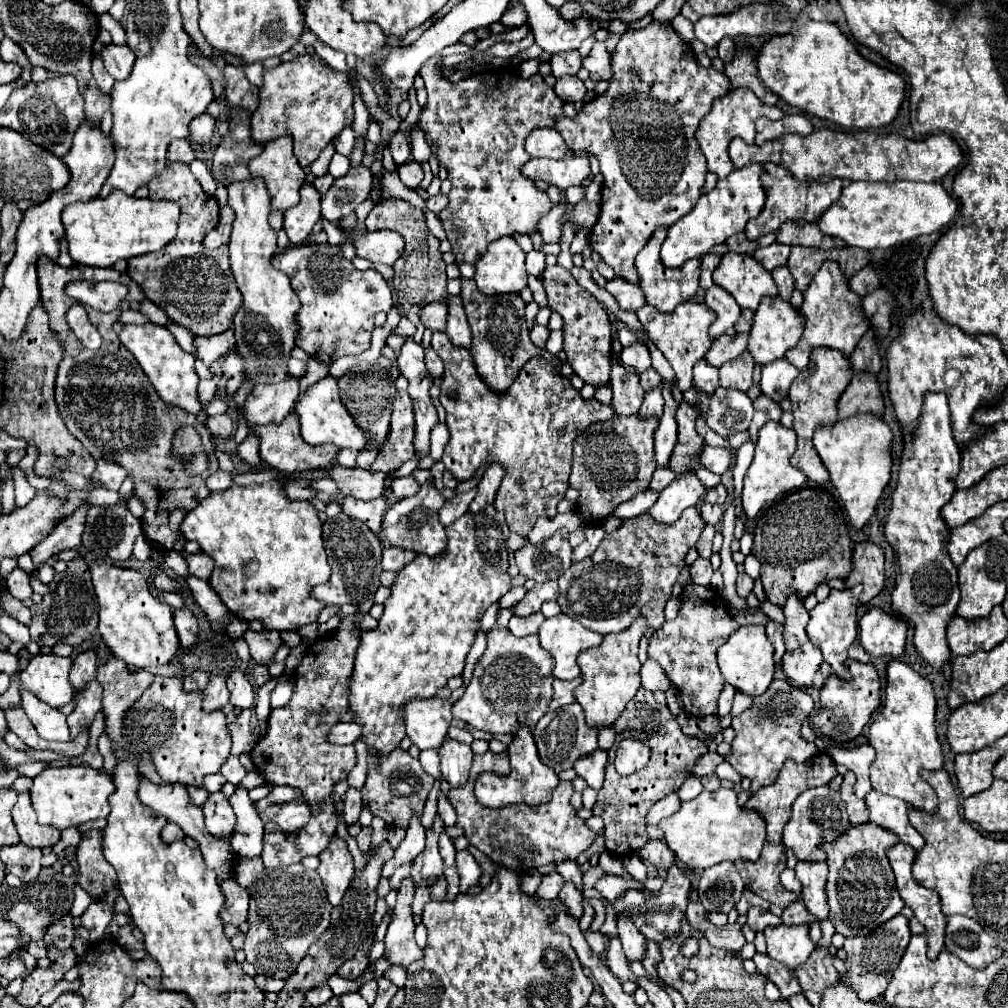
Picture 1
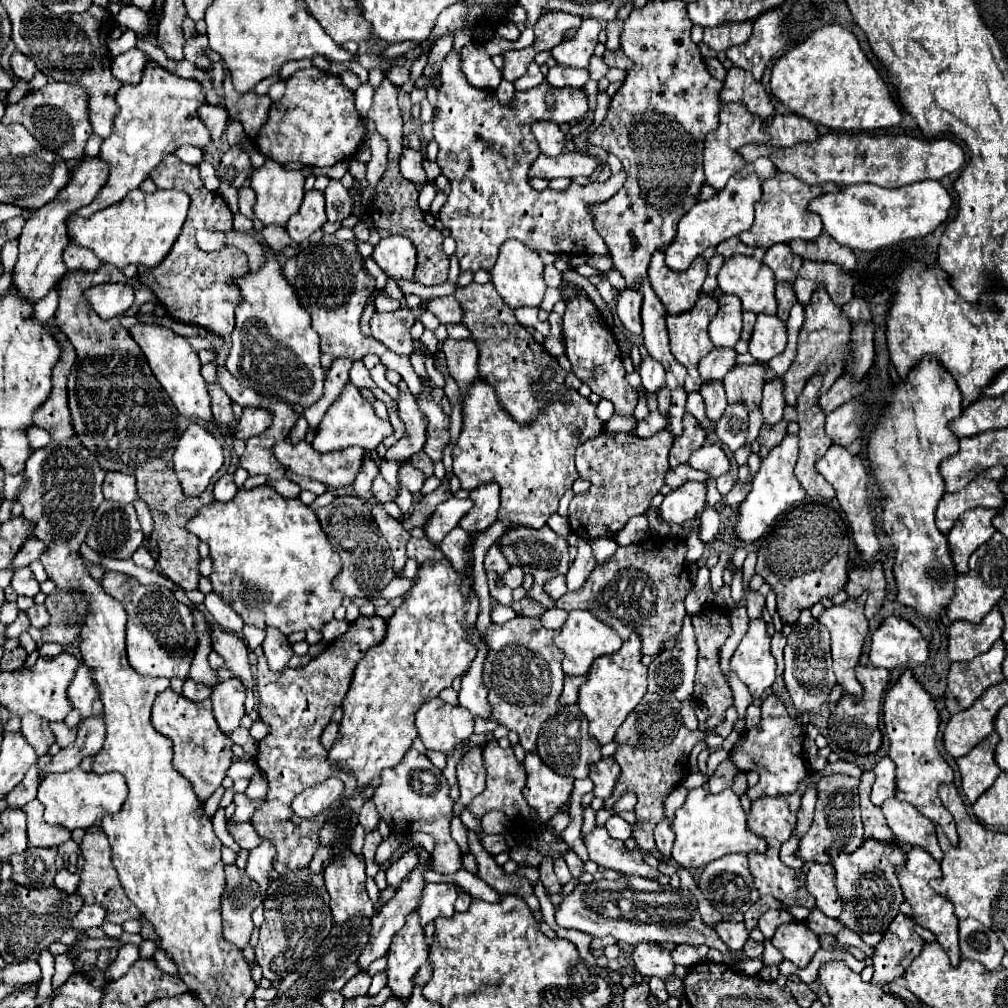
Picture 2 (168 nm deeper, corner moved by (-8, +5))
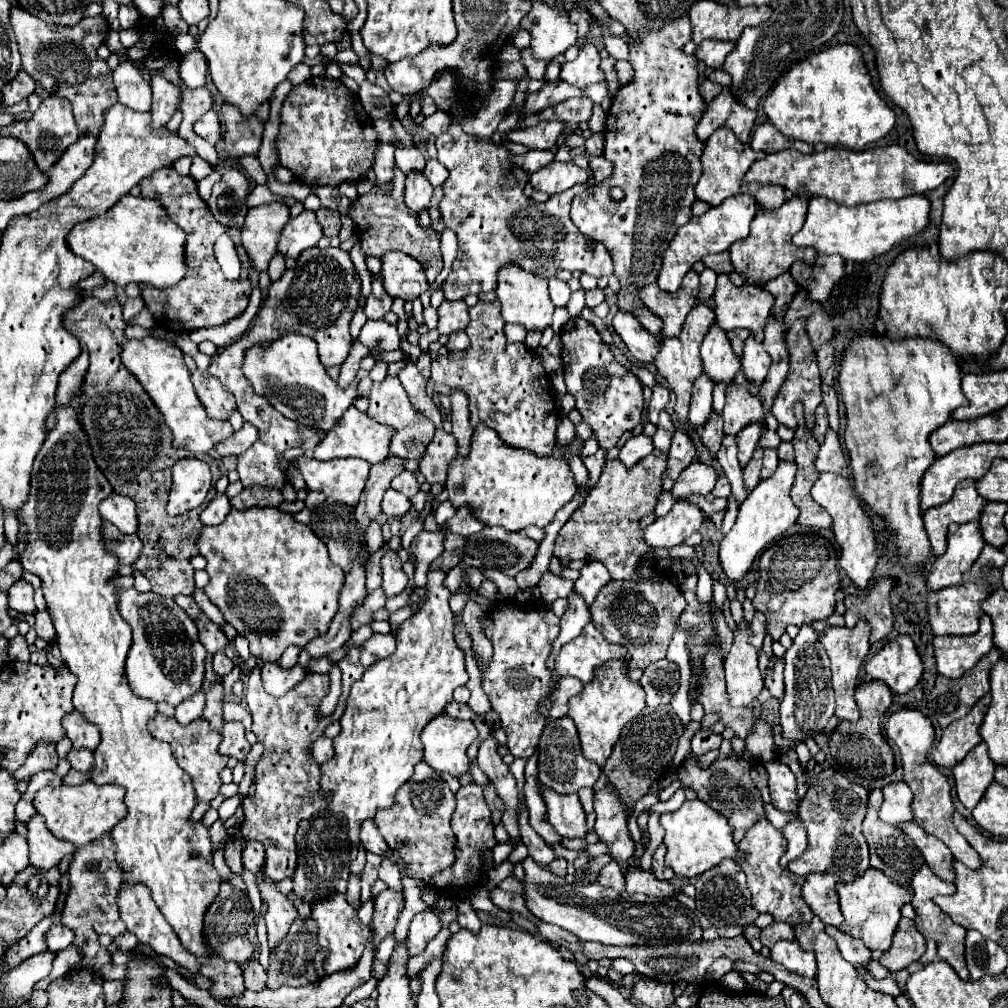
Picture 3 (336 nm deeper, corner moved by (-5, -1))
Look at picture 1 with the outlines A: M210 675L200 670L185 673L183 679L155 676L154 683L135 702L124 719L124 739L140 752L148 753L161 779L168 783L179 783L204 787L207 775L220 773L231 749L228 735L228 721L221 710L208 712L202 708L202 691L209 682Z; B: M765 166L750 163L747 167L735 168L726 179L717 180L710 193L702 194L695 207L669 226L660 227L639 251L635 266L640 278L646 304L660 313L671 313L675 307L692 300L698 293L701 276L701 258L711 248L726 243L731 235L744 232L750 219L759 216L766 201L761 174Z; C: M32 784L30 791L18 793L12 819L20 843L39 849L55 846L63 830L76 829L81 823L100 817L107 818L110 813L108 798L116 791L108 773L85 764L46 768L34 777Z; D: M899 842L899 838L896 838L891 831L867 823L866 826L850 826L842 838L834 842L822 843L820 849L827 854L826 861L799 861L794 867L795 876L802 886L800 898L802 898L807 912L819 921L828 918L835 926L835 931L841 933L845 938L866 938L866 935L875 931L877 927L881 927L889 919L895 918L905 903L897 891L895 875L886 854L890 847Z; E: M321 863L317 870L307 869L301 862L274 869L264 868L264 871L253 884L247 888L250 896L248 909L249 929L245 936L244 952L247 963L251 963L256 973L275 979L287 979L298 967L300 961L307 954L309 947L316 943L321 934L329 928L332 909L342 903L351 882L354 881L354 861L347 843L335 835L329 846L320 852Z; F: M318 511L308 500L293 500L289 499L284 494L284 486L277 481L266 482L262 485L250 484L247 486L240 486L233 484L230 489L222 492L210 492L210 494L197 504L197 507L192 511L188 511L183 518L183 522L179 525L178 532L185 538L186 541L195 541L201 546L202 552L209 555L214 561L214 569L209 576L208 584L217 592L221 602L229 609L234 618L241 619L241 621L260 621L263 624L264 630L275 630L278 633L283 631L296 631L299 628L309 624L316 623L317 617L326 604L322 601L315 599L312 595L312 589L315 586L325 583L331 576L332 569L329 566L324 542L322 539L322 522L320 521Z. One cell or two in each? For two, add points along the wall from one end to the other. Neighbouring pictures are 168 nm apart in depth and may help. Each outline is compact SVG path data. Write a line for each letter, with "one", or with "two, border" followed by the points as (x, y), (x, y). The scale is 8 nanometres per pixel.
A: two, border (182, 679), (182, 688), (186, 692), (194, 690), (201, 692)
B: two, border (667, 228), (659, 249), (660, 261), (664, 266), (673, 269), (691, 258), (700, 258)
C: two, border (28, 791), (30, 803), (37, 820), (43, 825), (54, 826), (61, 832)
D: two, border (825, 861), (827, 866), (825, 893), (829, 908), (828, 917)
E: two, border (317, 870), (316, 873), (324, 887), (326, 898), (333, 908)
F: one

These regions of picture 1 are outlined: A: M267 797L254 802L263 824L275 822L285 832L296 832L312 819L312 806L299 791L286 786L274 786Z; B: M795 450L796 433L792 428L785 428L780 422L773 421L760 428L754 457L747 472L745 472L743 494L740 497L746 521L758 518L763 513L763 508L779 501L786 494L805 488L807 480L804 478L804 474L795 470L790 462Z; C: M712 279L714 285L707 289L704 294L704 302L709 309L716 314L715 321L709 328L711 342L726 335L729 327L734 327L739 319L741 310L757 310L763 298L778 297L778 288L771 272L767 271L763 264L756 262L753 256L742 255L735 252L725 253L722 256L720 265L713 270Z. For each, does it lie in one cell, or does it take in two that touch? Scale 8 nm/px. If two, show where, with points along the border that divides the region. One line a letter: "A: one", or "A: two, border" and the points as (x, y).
A: two, border (301, 797), (271, 804), (258, 812)
B: one
C: two, border (714, 285), (721, 286), (726, 290), (742, 309)

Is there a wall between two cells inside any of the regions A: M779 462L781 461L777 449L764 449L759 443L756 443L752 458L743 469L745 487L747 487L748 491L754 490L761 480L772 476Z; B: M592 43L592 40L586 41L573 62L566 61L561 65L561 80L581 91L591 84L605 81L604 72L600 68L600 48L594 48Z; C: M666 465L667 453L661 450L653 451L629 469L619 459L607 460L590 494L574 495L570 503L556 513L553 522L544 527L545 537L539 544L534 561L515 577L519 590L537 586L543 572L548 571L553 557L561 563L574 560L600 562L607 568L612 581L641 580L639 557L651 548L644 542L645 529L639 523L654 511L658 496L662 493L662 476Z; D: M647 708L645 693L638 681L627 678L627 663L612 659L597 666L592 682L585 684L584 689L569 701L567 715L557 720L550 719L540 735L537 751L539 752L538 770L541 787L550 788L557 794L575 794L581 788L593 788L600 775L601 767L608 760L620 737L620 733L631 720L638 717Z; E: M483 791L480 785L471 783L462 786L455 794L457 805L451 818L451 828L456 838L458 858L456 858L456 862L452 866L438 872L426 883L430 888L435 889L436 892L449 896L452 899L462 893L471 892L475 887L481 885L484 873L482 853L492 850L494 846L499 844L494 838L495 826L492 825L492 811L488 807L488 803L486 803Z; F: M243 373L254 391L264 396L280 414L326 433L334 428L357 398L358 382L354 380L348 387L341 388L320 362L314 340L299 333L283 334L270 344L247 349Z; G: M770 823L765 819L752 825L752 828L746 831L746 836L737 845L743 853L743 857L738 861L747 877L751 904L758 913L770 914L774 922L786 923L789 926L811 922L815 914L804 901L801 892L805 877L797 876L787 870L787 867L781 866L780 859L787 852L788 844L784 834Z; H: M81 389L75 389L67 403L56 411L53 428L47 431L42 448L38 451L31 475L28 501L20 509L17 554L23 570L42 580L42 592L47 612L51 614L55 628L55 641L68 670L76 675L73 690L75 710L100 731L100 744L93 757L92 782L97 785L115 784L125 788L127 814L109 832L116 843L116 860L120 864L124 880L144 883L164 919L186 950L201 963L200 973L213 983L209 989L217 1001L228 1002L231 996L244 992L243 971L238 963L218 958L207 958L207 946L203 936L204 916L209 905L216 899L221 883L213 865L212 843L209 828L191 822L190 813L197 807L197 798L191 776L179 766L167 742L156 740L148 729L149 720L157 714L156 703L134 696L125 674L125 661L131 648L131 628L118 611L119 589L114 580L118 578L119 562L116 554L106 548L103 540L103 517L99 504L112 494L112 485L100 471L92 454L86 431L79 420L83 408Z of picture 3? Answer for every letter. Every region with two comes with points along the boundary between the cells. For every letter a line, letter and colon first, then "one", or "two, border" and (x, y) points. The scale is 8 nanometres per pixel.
A: two, border (765, 449), (762, 453), (762, 465), (759, 473), (761, 479)
B: one
C: two, border (587, 496), (583, 504), (561, 526), (555, 535), (551, 554), (553, 556)
D: two, border (566, 715), (575, 726), (581, 752), (600, 767)
E: one
F: one
G: one
H: one

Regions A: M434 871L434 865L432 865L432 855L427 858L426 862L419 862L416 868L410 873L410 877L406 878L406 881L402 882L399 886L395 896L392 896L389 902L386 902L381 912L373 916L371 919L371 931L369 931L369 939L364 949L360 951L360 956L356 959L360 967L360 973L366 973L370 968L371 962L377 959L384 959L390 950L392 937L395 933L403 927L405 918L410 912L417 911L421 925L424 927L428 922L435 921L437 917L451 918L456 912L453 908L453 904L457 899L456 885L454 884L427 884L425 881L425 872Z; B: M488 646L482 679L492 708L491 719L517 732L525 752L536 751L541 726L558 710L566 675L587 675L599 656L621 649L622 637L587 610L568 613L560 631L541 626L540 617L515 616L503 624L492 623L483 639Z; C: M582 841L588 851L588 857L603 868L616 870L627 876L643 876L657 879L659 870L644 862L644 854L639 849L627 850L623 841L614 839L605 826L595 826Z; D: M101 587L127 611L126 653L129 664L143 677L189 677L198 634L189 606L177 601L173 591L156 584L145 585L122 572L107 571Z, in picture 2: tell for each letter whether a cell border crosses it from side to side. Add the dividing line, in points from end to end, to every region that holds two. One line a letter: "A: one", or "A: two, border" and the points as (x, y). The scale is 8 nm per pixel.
A: two, border (427, 884), (422, 890), (417, 910)
B: two, border (558, 631), (552, 641), (563, 653), (561, 668), (565, 675)
C: one
D: one

